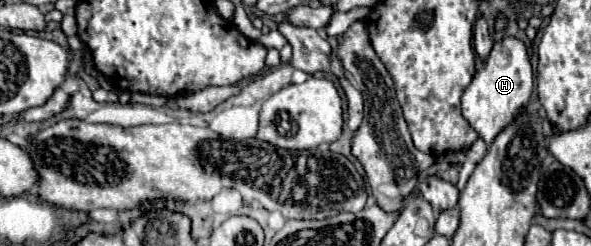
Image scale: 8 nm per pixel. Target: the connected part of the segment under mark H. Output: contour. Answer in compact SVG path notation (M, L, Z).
M503 37L493 45L493 51L481 71L473 75L471 85L461 99L463 117L477 131L477 135L491 145L493 139L525 109L533 93L533 71L527 57L527 47L515 37Z

